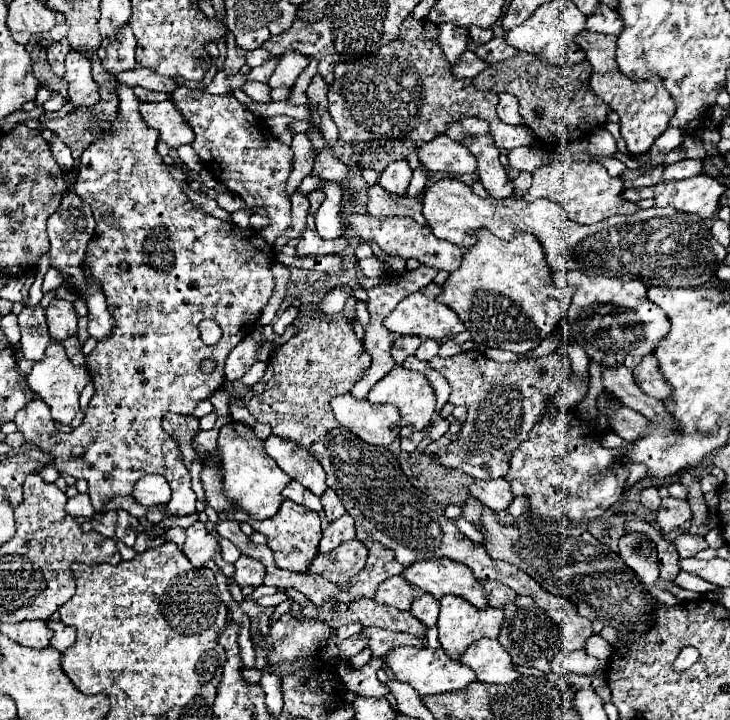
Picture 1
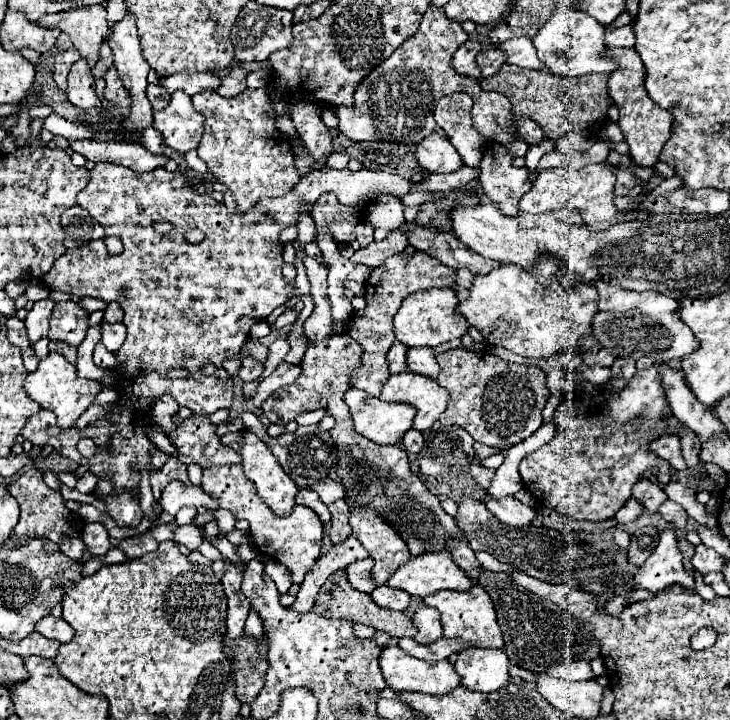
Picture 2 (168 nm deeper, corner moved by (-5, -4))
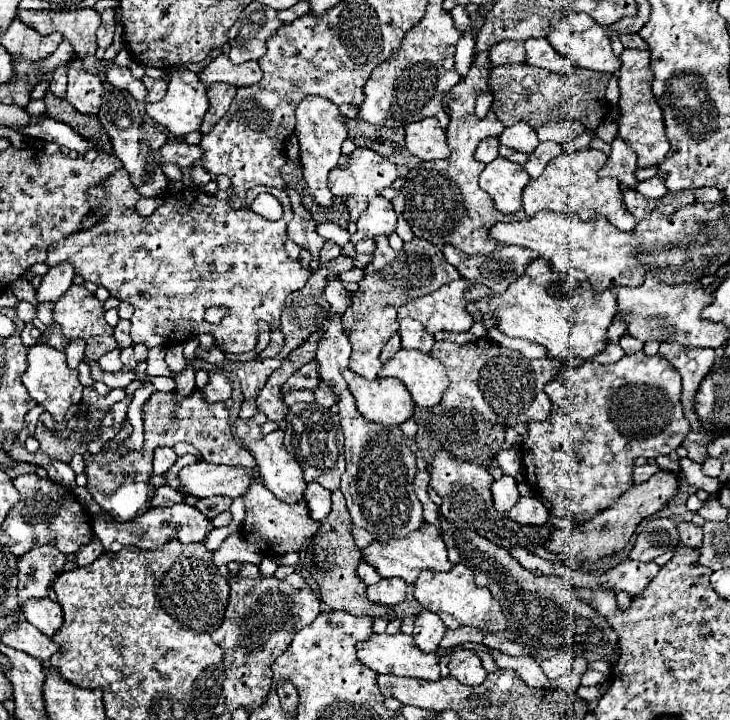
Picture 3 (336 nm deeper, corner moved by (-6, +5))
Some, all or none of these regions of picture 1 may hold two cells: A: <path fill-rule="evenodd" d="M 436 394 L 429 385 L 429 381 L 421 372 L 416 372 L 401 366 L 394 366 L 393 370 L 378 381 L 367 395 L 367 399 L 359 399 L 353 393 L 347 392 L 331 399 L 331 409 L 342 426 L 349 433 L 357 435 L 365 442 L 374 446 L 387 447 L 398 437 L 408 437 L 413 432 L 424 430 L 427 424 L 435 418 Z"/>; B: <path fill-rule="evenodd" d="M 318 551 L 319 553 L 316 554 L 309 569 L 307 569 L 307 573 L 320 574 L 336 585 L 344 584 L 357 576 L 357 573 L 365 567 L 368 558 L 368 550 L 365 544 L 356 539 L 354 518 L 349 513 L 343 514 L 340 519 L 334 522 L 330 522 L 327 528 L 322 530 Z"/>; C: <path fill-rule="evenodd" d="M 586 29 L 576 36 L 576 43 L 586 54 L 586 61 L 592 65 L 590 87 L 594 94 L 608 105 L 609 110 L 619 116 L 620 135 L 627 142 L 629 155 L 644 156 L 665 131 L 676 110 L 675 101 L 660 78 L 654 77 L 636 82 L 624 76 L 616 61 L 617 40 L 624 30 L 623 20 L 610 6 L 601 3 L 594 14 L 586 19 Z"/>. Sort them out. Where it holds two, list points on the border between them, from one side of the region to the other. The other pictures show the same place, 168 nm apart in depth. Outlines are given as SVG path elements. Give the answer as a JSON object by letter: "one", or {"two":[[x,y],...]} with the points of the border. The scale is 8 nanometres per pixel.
{"A":{"two":[[366,399],[373,403],[392,403],[398,409],[400,436]]},"B":{"two":[[355,539],[347,540],[331,551],[319,553]]},"C":{"two":[[585,29],[589,32],[617,36]]}}

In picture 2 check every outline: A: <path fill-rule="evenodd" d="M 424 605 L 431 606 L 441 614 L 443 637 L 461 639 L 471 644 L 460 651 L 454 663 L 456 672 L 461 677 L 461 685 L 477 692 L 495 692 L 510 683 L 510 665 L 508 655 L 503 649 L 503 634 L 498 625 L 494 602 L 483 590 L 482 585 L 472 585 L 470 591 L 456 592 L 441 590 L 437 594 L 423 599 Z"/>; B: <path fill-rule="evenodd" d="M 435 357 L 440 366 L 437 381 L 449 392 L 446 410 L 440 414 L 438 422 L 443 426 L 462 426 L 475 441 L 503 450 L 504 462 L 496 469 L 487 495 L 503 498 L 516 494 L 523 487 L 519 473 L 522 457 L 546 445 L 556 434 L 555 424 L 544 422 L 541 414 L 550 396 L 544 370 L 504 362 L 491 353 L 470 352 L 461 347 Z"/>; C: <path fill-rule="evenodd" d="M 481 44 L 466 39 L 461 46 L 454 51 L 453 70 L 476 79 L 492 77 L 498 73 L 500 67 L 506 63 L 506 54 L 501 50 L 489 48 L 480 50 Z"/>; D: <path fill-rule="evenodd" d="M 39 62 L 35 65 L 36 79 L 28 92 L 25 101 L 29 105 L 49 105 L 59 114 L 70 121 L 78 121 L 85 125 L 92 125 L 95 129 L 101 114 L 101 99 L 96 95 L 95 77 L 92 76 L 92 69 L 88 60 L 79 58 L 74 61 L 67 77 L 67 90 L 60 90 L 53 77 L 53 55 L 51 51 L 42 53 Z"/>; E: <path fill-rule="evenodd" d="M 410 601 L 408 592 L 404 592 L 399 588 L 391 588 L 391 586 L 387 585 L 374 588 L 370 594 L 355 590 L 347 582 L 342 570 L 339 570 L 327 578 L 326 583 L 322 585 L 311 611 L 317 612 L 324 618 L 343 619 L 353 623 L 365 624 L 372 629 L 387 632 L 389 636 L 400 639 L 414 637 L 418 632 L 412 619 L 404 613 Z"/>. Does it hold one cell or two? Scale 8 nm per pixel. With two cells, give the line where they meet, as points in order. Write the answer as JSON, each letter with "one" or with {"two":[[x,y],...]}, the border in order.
{"A":{"two":[[471,645],[487,647],[502,649]]},"B":{"two":[[543,421],[532,435],[511,445],[504,451]]},"C":{"two":[[481,51],[475,56],[475,63],[481,77]]},"D":{"two":[[65,90],[67,99],[73,105],[82,109],[100,109]]},"E":{"two":[[370,594],[371,599],[381,607],[403,611]]}}

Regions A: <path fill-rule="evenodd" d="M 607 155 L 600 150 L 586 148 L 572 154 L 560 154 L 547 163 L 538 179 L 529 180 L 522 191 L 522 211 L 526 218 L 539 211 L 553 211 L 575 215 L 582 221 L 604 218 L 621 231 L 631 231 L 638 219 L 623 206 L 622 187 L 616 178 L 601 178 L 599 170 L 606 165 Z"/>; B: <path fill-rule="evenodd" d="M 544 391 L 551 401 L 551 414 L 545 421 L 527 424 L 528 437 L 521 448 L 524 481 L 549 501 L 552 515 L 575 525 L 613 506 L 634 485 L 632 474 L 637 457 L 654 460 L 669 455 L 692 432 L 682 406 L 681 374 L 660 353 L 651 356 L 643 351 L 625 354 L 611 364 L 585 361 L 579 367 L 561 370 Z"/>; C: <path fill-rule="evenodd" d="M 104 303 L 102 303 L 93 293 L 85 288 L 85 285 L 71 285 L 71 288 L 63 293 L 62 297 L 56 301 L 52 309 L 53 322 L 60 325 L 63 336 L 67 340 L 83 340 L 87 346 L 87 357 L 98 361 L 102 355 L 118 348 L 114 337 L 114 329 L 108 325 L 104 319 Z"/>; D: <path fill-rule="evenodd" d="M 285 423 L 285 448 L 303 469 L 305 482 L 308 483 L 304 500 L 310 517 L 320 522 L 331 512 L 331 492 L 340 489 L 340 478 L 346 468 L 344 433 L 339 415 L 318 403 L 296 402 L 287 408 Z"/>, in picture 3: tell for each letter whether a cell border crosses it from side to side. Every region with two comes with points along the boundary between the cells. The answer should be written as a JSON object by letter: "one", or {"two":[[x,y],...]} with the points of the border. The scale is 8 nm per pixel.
{"A":"one","B":"one","C":"one","D":{"two":[[308,483],[318,482],[324,488],[332,491]]}}

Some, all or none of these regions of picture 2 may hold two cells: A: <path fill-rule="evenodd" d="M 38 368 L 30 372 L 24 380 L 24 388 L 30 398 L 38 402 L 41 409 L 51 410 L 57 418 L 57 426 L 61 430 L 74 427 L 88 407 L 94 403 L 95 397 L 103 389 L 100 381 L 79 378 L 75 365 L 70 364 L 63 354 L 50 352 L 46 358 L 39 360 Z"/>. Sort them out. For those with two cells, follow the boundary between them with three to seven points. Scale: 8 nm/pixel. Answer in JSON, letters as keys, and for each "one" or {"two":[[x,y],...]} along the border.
{"A":"one"}

